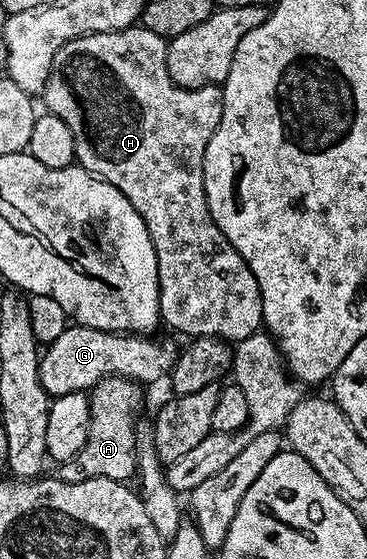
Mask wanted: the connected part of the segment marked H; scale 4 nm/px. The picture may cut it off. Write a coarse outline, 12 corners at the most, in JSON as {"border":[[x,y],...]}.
{"border":[[143,26],[79,36],[42,100],[138,210],[160,319],[245,340],[262,294],[208,209],[217,85]]}

